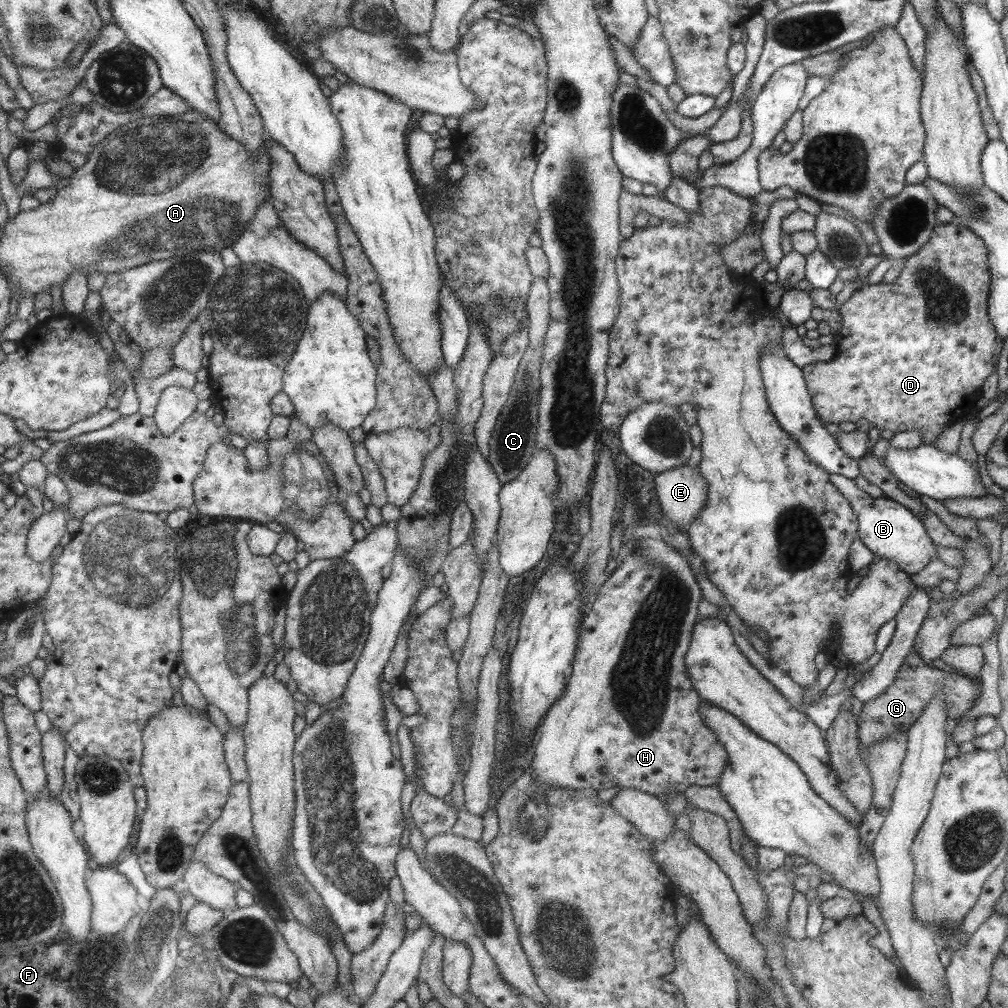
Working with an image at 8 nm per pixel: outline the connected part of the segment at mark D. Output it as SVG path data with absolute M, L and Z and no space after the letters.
M954 223L937 224L931 231L927 242L915 254L905 257L903 266L892 283L863 285L840 305L842 326L836 335L838 340L835 358L829 362L817 362L800 368L804 382L807 384L808 394L812 396L812 403L818 418L827 424L838 424L839 422L855 424L858 421L866 421L879 430L889 430L893 434L907 430L919 430L921 442L928 445L931 445L931 442L937 438L937 434L943 430L945 424L966 418L969 412L976 408L976 403L981 398L983 382L995 369L994 361L999 357L1003 348L1002 340L998 340L997 331L988 316L990 280L988 250L984 241L966 226Z

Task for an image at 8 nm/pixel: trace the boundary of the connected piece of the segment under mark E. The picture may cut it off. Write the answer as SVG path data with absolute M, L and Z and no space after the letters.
M683 463L654 476L654 489L661 512L679 528L691 523L708 498L708 484L699 475L697 468L691 469Z

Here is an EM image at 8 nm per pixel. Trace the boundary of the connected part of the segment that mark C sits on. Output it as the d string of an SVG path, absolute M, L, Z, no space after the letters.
M542 345L536 350L527 348L518 363L509 387L505 403L502 405L495 427L489 439L489 464L495 472L501 486L513 481L519 472L525 469L529 458L535 450L535 434L537 434L537 416L539 401L539 370L542 356Z

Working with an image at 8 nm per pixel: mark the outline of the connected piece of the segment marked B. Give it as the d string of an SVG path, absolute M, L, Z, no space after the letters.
M840 475L831 476L831 483L837 491L848 499L852 509L857 513L857 530L859 540L869 549L876 558L893 560L899 568L907 574L919 572L931 560L937 558L935 548L927 535L921 520L903 505L888 499L885 496L873 498L867 492L859 490L853 479L845 479Z

